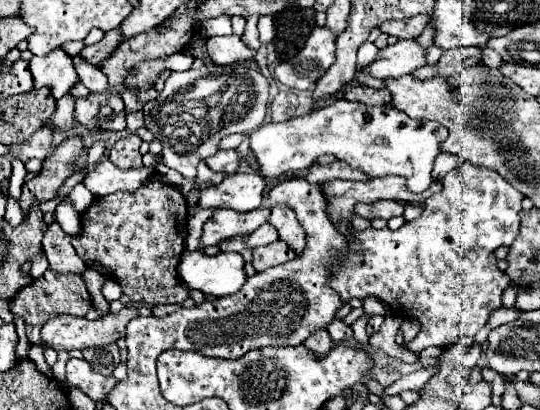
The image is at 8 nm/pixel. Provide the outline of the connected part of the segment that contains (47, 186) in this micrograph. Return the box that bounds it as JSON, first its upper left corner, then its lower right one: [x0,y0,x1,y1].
[20,136,88,212]

